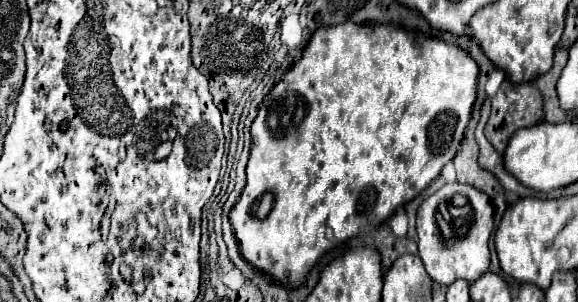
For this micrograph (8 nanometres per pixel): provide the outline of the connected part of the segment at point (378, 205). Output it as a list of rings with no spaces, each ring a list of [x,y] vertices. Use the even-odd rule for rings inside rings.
[[[342,23],[334,27],[320,27],[314,31],[310,43],[306,45],[302,59],[294,63],[294,67],[274,85],[274,89],[264,97],[258,115],[252,123],[252,151],[250,161],[246,165],[246,187],[230,211],[230,223],[234,229],[234,235],[240,245],[240,253],[248,263],[252,263],[262,273],[270,275],[272,279],[284,283],[284,285],[300,285],[312,265],[318,261],[320,255],[324,255],[328,249],[332,249],[340,241],[350,241],[352,247],[368,245],[366,239],[370,233],[374,233],[376,227],[388,225],[390,215],[396,207],[408,203],[416,197],[422,189],[426,189],[442,171],[442,167],[456,155],[458,145],[464,137],[464,129],[470,121],[470,111],[476,101],[476,79],[478,79],[478,65],[476,61],[460,47],[444,43],[440,39],[424,37],[418,31],[408,31],[400,25],[356,25],[356,23]],[[272,193],[274,205],[272,211],[260,219],[254,213],[254,205],[266,195]]]

